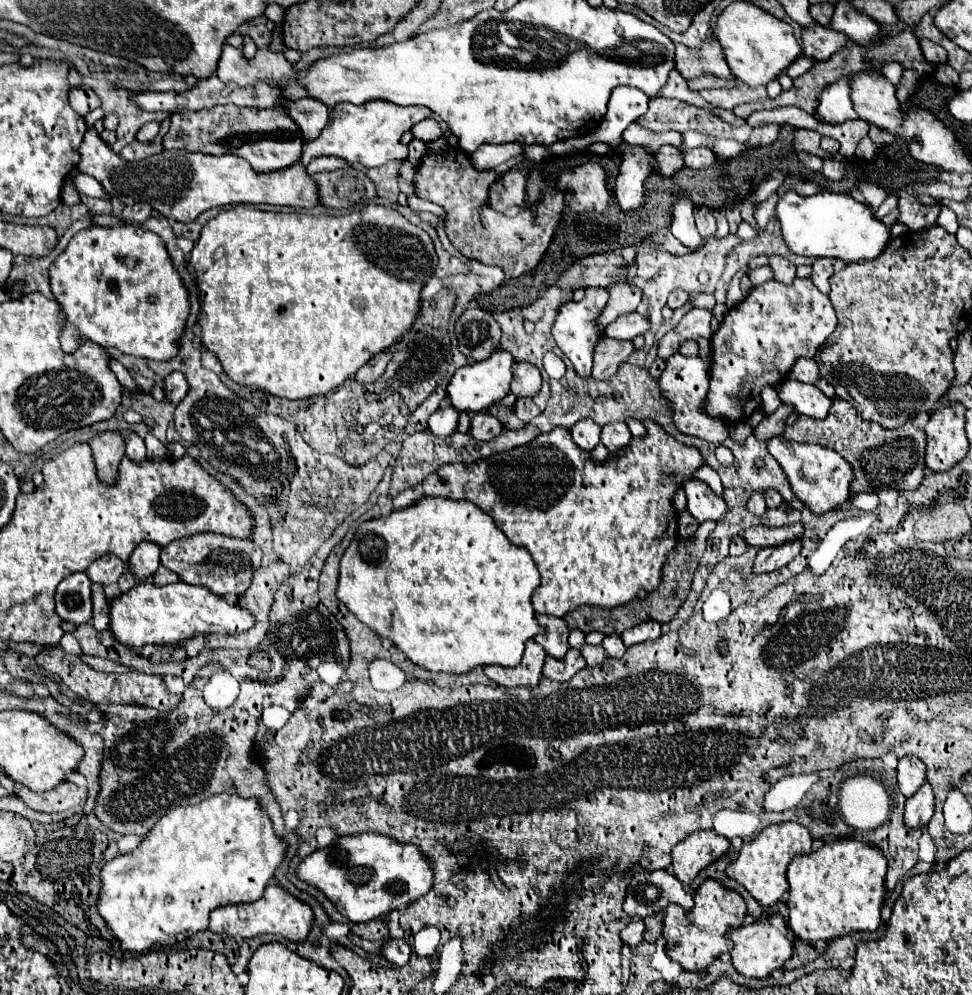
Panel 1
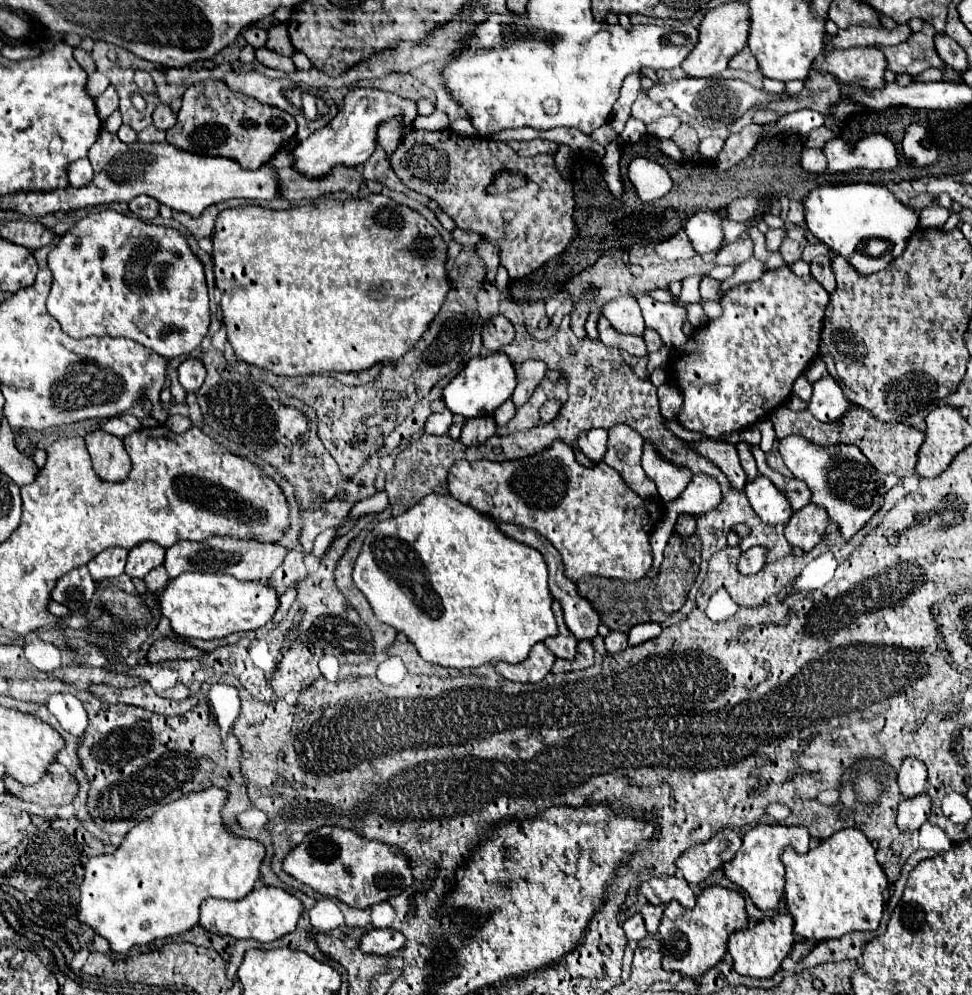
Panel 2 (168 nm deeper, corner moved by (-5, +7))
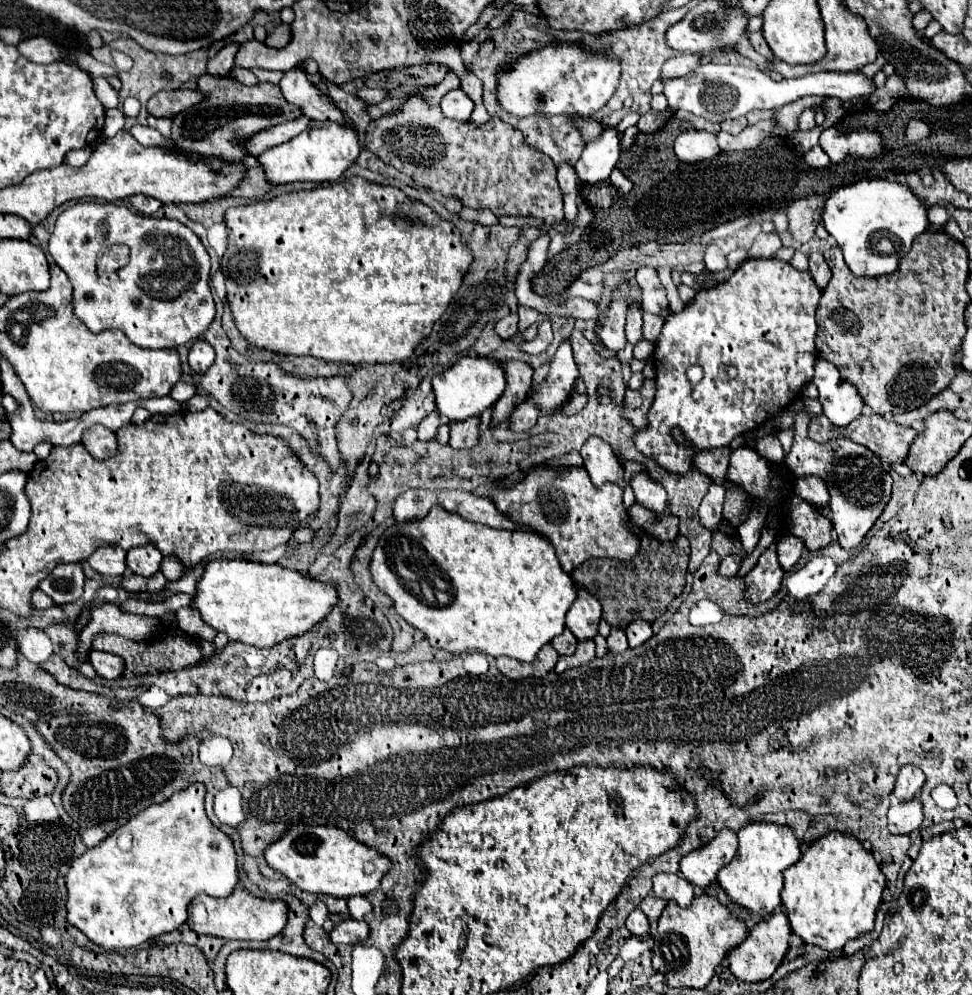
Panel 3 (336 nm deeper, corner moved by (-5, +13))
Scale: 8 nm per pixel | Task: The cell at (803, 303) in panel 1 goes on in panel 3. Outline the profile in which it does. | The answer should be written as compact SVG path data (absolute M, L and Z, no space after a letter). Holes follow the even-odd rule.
M747 259L731 279L701 289L683 311L671 313L655 341L653 365L657 373L657 393L647 413L647 429L633 435L637 451L653 459L665 471L685 475L693 467L697 451L727 447L737 435L751 433L765 421L779 417L797 397L801 397L803 387L813 379L813 365L817 361L815 309L819 297L821 291L807 271L801 273L779 259ZM689 365L701 365L705 373L695 385L687 381ZM675 427L683 431L683 437L691 447L683 449L683 445L671 437Z

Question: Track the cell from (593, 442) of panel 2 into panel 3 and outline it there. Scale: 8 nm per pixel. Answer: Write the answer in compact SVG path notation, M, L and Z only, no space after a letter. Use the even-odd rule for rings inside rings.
M589 439L589 443L585 443L579 453L583 457L583 467L587 469L589 479L595 487L601 487L605 483L619 483L623 489L624 506L628 509L635 504L633 490L624 480L623 467L607 443L601 443L601 439Z

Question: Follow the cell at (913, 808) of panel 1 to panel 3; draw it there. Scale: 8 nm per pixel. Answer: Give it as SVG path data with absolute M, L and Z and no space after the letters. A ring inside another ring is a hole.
M913 799L909 803L891 805L889 809L889 833L893 835L909 835L911 831L917 831L923 823L923 809L921 801Z

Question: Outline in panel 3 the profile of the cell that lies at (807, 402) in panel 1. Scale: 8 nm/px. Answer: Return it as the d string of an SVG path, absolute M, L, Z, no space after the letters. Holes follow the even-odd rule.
M817 359L813 383L819 387L823 415L837 427L849 425L863 413L863 397L857 387L841 379L837 367L825 359Z

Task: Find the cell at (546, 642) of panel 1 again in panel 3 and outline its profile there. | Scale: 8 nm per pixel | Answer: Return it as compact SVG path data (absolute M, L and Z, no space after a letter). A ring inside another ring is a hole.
M565 629L557 639L551 641L551 645L559 655L573 655L575 647L577 647L577 639L573 637L573 633L569 629Z

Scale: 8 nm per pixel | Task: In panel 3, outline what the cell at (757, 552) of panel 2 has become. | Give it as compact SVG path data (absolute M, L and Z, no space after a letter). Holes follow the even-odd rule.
M727 555L721 559L719 563L719 575L723 577L733 577L737 571L739 571L739 565L741 565L741 557L737 555Z

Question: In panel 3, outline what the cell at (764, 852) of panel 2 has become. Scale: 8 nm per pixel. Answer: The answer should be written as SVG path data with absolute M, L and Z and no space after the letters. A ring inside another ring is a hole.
M749 823L737 831L737 837L739 837L739 851L735 859L719 871L717 883L729 895L729 899L735 905L743 907L747 913L755 917L773 913L775 907L781 905L779 893L783 887L781 883L783 871L785 867L795 865L801 857L799 841L791 829L771 823Z

